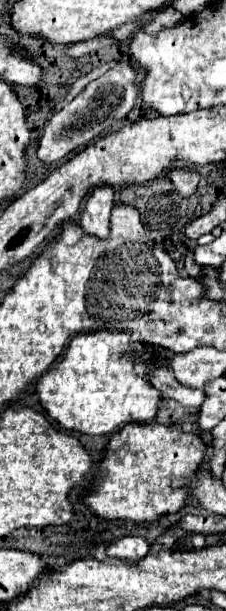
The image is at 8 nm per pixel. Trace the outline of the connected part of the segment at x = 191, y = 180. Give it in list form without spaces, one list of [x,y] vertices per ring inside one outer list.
[[[174,169],[170,173],[170,181],[182,197],[192,197],[200,189],[200,175],[190,169]]]

